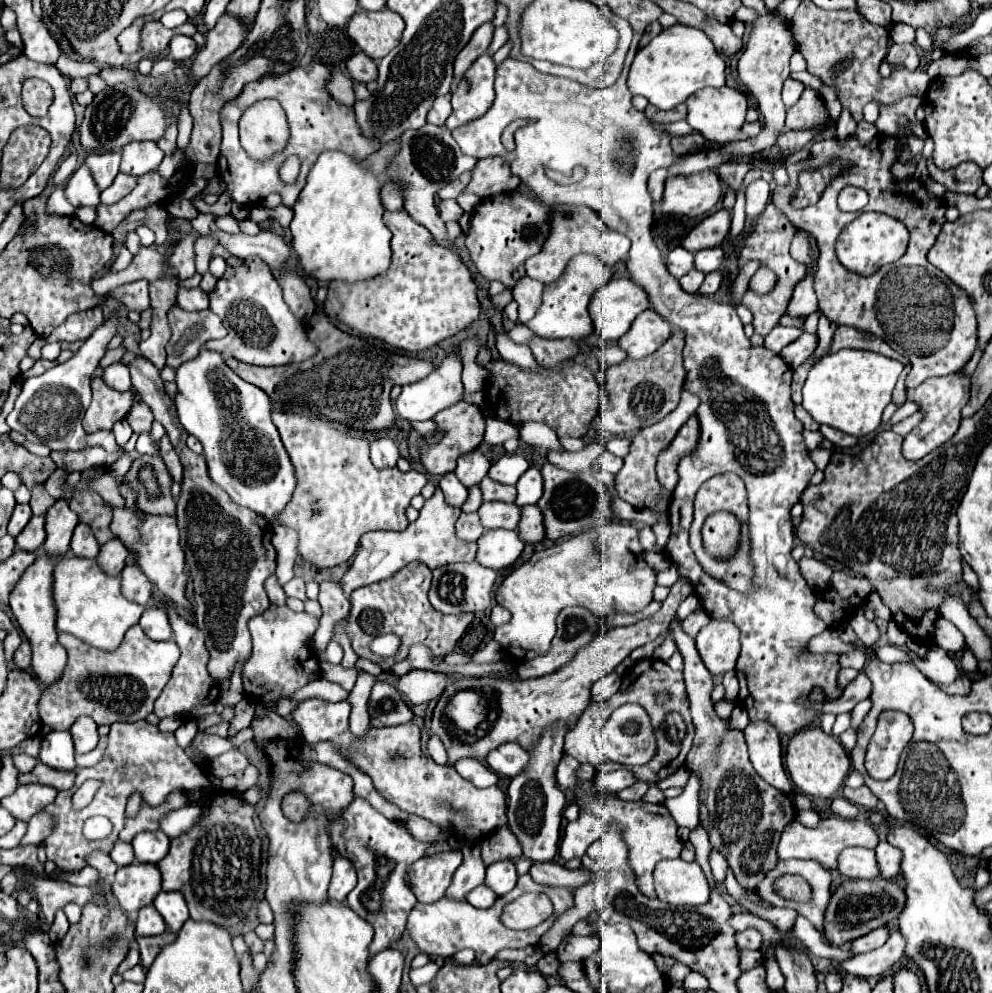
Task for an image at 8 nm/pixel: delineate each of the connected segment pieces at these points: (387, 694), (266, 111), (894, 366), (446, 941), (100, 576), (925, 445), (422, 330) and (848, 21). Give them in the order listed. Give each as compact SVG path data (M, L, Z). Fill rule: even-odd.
M376 681L372 687L372 699L368 701L372 727L394 727L410 723L414 717L410 707L402 701L398 691L386 681Z
M270 99L248 107L240 119L240 143L254 159L264 159L284 149L288 123L284 109Z
M840 349L822 357L808 373L802 387L802 407L818 425L830 425L854 437L864 437L880 427L882 411L892 401L892 391L904 363L872 351Z
M520 875L516 887L498 897L496 903L490 909L476 909L472 905L468 905L466 901L456 901L456 899L440 899L436 903L423 904L417 902L414 906L406 924L406 930L409 938L428 955L442 955L442 957L450 957L460 949L474 949L476 951L476 961L486 965L488 961L494 959L494 955L500 949L524 949L528 945L538 945L540 937L552 927L552 923L556 921L556 917L560 913L564 913L568 907L572 907L572 891L566 887L548 887L548 885L538 885L532 881L530 875ZM526 893L544 893L550 897L552 905L554 905L554 913L540 923L538 927L532 929L524 929L524 931L516 931L516 929L508 929L502 921L502 909L504 905L512 903L514 899L518 899L520 895Z
M64 557L56 565L54 599L58 607L56 629L62 633L70 633L102 651L114 651L122 643L124 633L132 625L136 625L144 613L142 605L124 599L120 589L120 577L106 575L98 567L96 559Z
M962 371L950 373L946 377L932 377L920 383L916 389L906 389L906 397L918 405L918 411L924 415L918 427L914 427L902 443L902 455L908 461L922 459L924 455L932 453L936 447L940 447L944 441L948 441L960 425L960 409L970 399L970 375L964 375Z
M404 209L386 211L384 223L392 231L392 263L374 279L360 283L330 281L324 311L348 323L362 335L372 335L392 347L418 353L458 331L480 317L476 283L462 259L450 249L432 245L432 235L416 223Z
M800 5L792 19L792 35L796 49L808 63L806 71L836 91L838 101L850 111L856 123L862 121L862 107L868 101L888 105L906 95L922 97L928 89L930 77L921 67L914 71L897 69L888 78L880 77L878 67L886 57L888 29L866 21L858 13L834 15L816 5Z

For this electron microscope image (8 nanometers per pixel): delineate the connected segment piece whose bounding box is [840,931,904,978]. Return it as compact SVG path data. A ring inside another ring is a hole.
M894 931L886 943L870 953L854 955L840 961L844 973L861 977L882 977L904 955L904 939L900 931Z

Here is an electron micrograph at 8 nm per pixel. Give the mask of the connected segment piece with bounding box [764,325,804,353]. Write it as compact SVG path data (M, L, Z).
M776 325L772 329L772 333L764 339L764 347L774 351L774 353L780 353L786 345L790 345L792 341L796 341L804 331L798 329L798 327L782 327L782 325Z

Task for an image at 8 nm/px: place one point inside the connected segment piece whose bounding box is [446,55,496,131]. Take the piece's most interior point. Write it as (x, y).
(472, 98)

